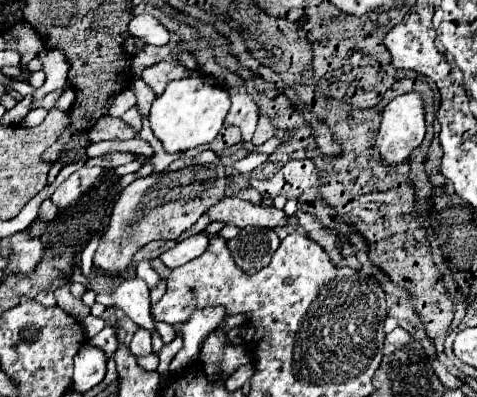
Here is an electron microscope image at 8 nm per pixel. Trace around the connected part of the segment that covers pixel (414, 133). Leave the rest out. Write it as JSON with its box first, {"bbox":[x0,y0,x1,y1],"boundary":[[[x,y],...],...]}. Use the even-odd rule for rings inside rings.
{"bbox":[376,92,424,164],"boundary":[[[408,92],[402,94],[398,98],[394,98],[382,112],[382,122],[380,122],[380,130],[376,136],[376,148],[380,150],[380,158],[386,164],[400,164],[404,160],[410,158],[412,150],[418,148],[424,140],[424,106],[422,106],[422,98],[416,92]]]}

